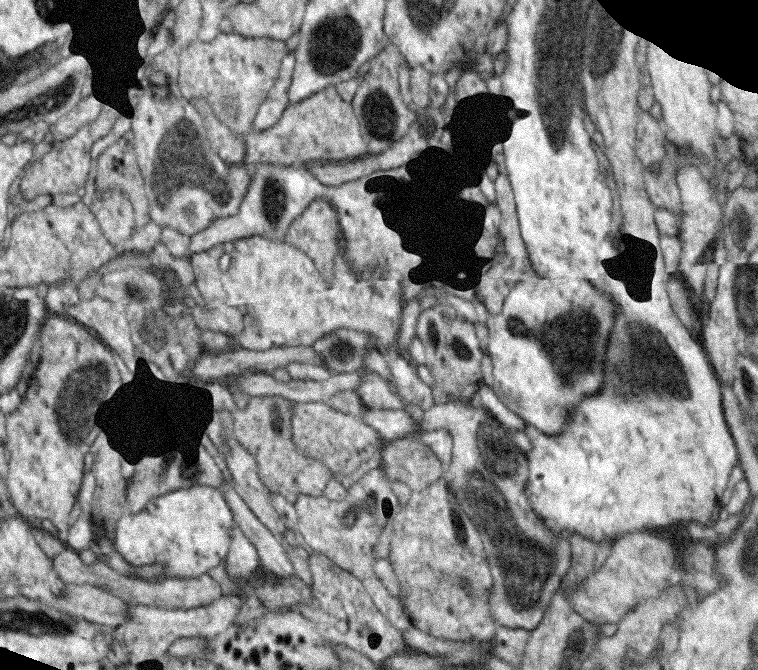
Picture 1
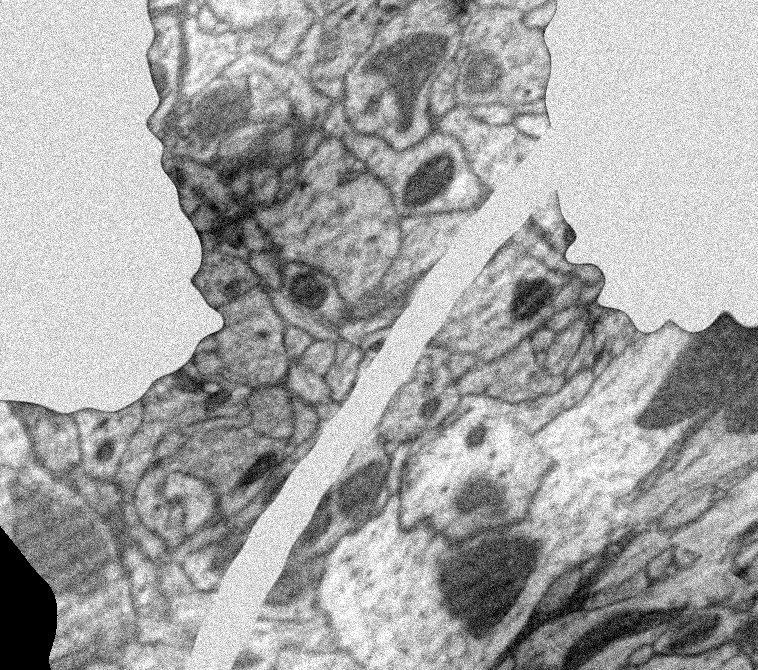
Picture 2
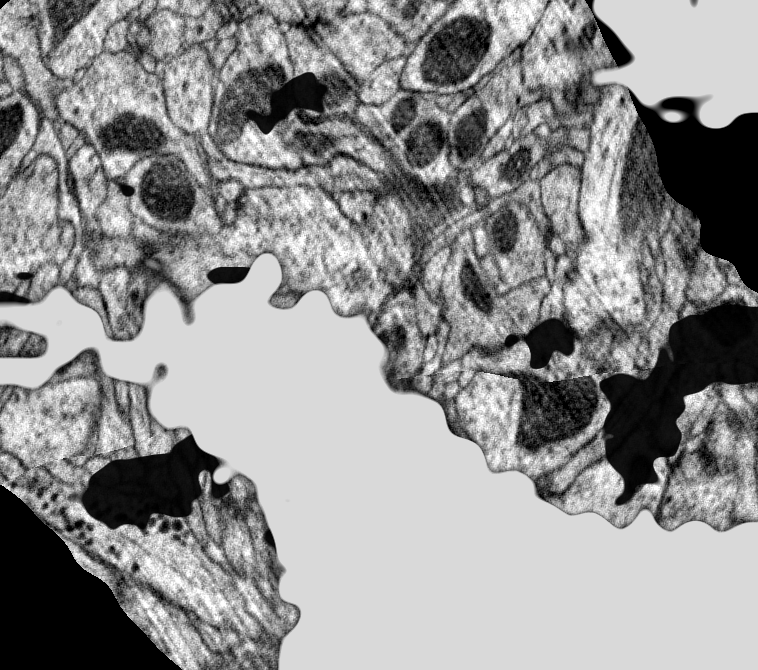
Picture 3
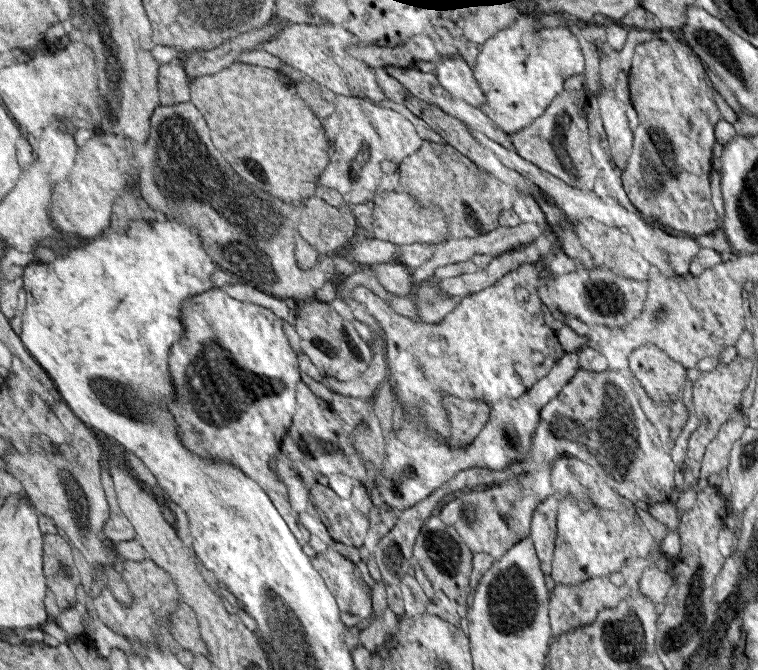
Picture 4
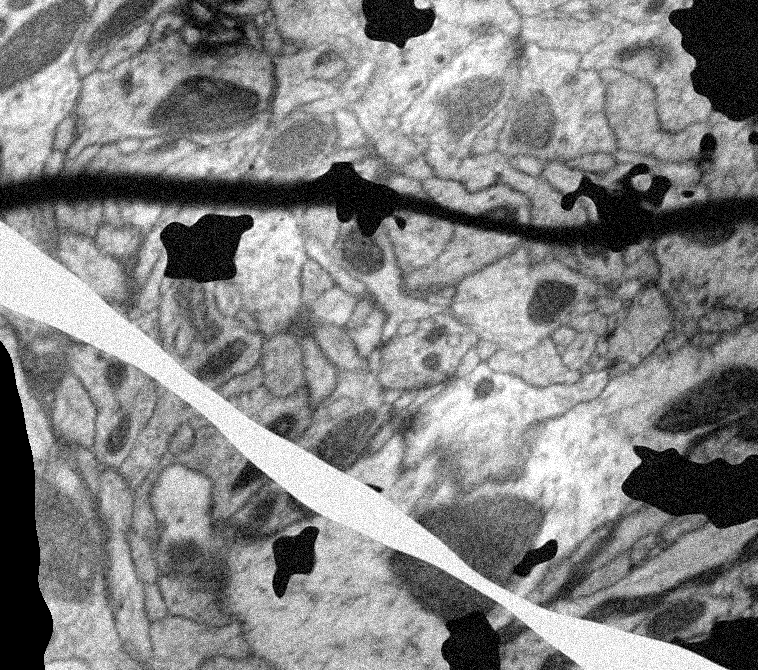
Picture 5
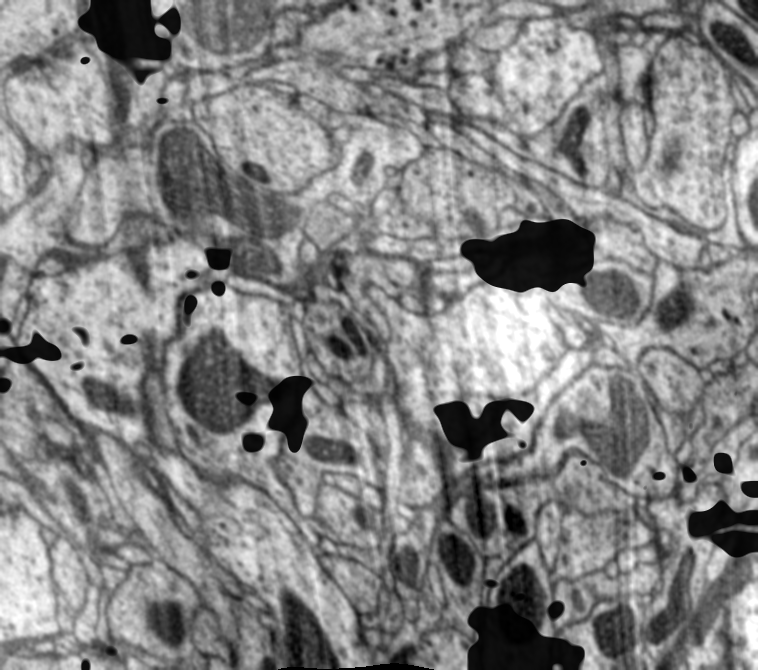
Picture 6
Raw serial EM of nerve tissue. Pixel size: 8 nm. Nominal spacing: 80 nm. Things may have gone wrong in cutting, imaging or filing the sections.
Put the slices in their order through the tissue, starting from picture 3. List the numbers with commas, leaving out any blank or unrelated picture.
3, 6, 4, 1, 2, 5

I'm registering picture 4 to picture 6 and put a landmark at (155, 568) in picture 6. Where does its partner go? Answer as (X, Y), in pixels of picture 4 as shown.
(149, 567)

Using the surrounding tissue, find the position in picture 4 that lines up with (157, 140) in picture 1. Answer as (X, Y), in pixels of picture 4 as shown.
(636, 448)

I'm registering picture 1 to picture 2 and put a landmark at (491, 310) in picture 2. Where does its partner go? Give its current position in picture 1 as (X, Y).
(391, 243)

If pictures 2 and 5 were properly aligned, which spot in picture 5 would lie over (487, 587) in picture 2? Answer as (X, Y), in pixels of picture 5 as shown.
(484, 562)

